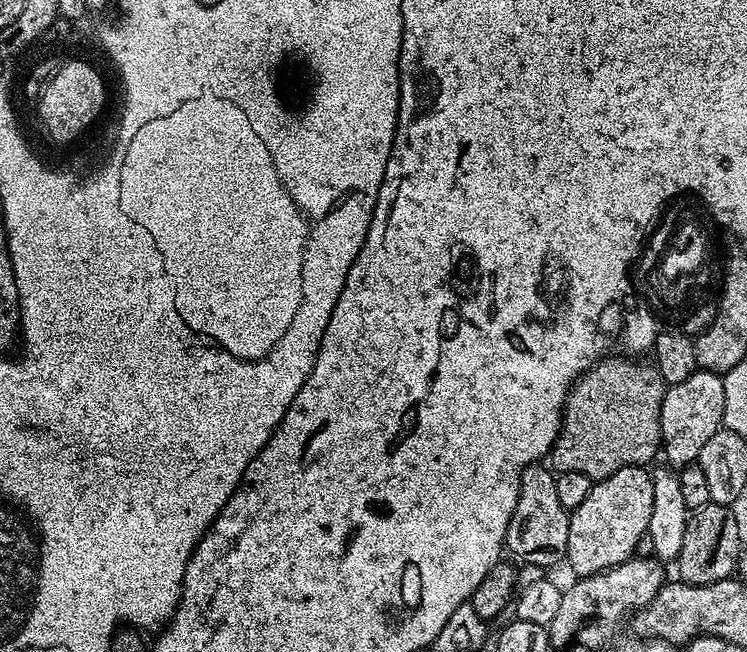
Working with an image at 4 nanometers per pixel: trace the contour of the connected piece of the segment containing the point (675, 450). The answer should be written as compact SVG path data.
M698 370L690 378L665 387L660 415L660 447L662 456L673 469L681 470L695 464L702 453L702 446L722 428L726 390L724 378L718 372Z

